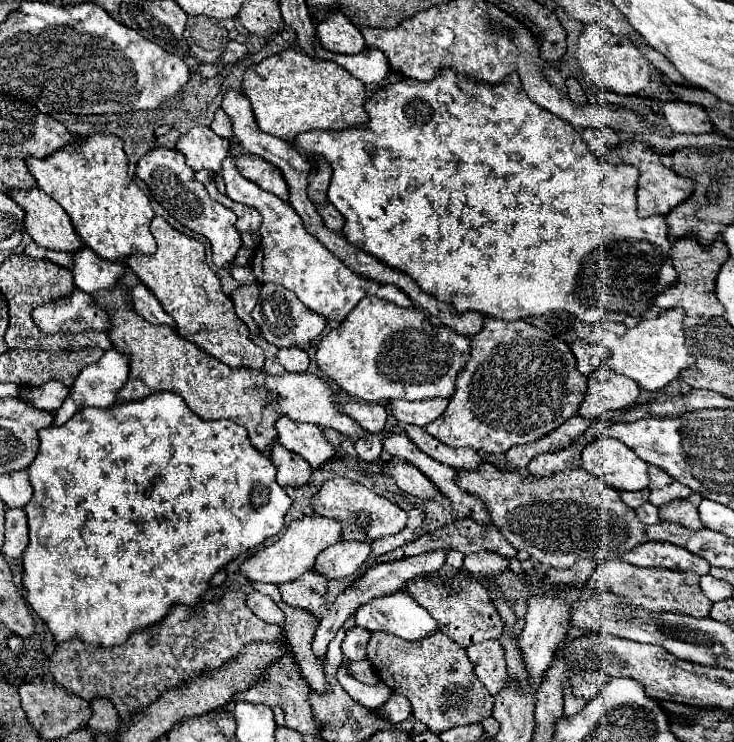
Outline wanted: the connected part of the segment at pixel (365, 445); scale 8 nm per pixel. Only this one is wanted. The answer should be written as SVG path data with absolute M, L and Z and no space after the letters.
M372 435L370 439L358 439L354 443L354 449L358 453L358 457L364 463L374 463L378 461L378 455L382 451L382 443L380 443L380 435Z

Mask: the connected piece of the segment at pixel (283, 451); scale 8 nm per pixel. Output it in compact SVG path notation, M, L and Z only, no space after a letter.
M276 443L272 447L270 459L278 471L276 481L282 487L302 487L308 483L310 477L310 465L306 463L306 459L302 459L300 455L288 451L286 447L282 447L280 443Z

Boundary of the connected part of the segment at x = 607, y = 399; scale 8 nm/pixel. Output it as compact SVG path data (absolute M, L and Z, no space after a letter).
M600 367L588 377L588 391L578 413L586 415L586 419L596 419L606 411L632 407L638 397L640 387L634 379Z

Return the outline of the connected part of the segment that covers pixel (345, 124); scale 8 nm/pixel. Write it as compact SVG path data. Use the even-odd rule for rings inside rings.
M286 49L252 65L244 73L242 91L252 103L260 131L284 141L310 129L352 129L368 123L364 83L338 63L310 57L302 49Z

